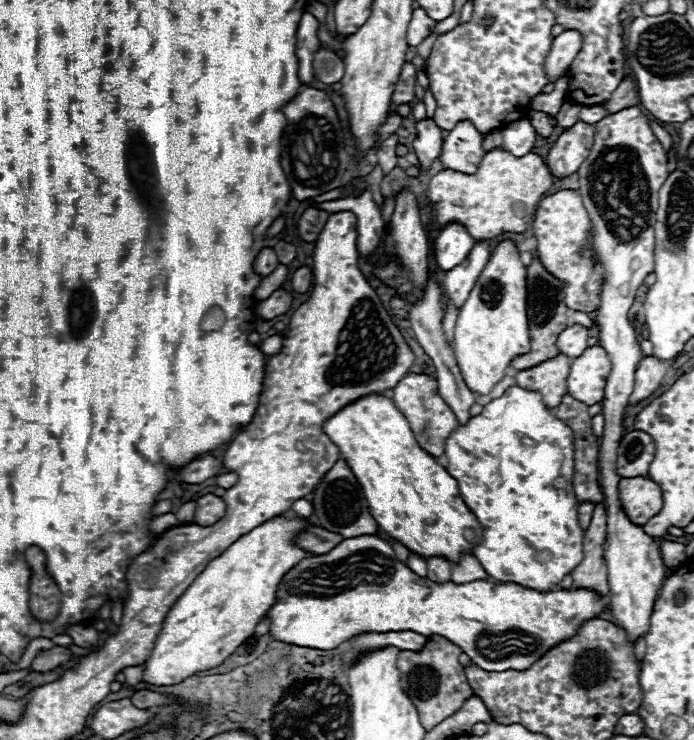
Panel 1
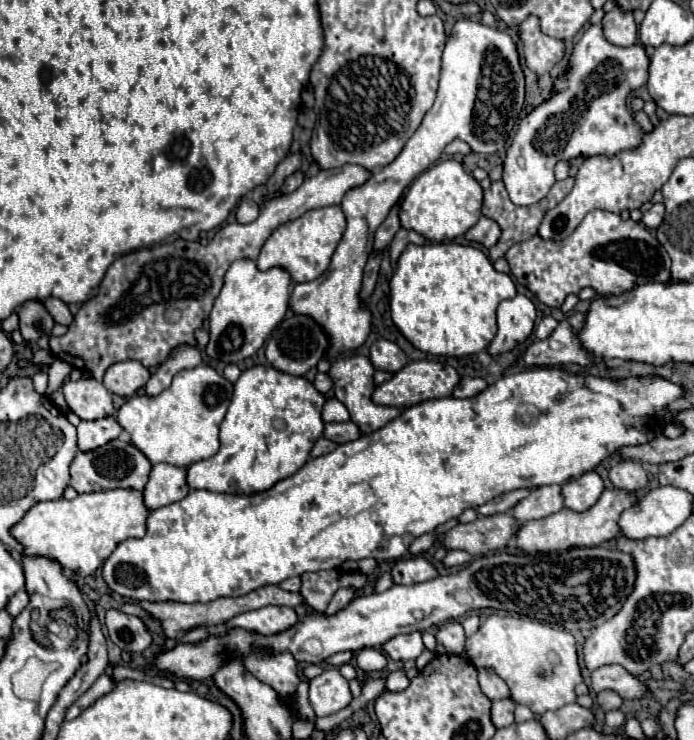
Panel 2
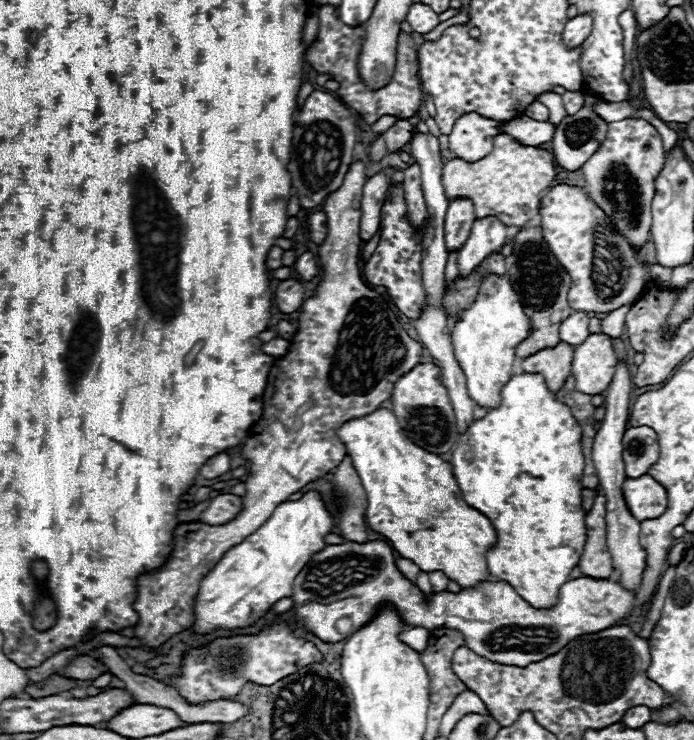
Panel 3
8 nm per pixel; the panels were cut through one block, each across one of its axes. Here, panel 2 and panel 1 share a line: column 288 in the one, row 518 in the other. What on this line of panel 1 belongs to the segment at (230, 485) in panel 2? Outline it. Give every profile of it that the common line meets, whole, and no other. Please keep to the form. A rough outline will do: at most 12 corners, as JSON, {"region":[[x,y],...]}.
{"region":[[384,394],[322,430],[380,530],[456,562],[482,526]]}

